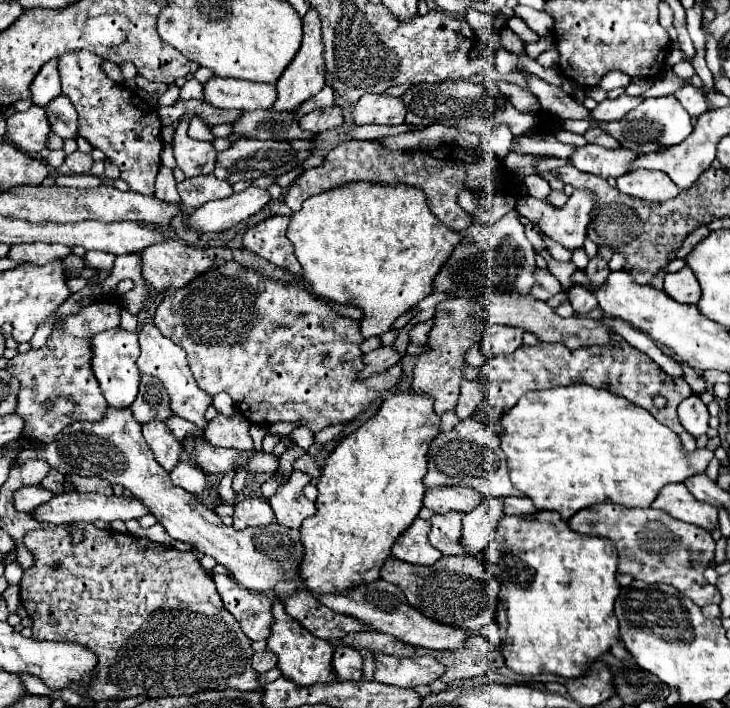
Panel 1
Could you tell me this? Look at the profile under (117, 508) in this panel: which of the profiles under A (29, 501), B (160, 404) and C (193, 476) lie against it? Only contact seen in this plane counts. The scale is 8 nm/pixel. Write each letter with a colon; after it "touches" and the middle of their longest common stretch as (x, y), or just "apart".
A: touches (43, 503)
B: apart
C: apart

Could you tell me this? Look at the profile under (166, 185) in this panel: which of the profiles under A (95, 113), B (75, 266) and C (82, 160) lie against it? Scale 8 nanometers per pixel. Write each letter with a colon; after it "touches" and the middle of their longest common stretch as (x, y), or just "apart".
A: touches (154, 180)
B: apart
C: apart

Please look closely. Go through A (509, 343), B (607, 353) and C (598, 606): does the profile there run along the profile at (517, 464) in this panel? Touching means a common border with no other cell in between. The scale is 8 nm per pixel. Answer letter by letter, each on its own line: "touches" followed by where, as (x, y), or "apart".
A: apart
B: touches (609, 391)
C: touches (558, 515)

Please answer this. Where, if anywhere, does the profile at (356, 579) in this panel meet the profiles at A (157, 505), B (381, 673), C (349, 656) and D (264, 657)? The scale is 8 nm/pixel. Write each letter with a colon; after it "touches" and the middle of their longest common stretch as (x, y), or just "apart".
A: touches (301, 560)
B: apart
C: apart
D: apart

